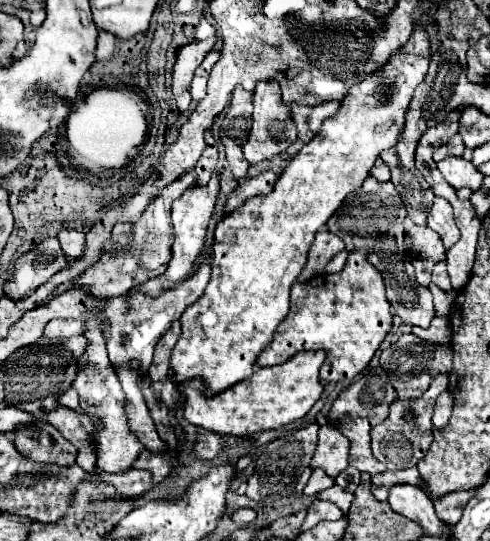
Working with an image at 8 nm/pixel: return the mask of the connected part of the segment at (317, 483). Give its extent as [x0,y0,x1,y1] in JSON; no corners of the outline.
[302,469,334,496]

